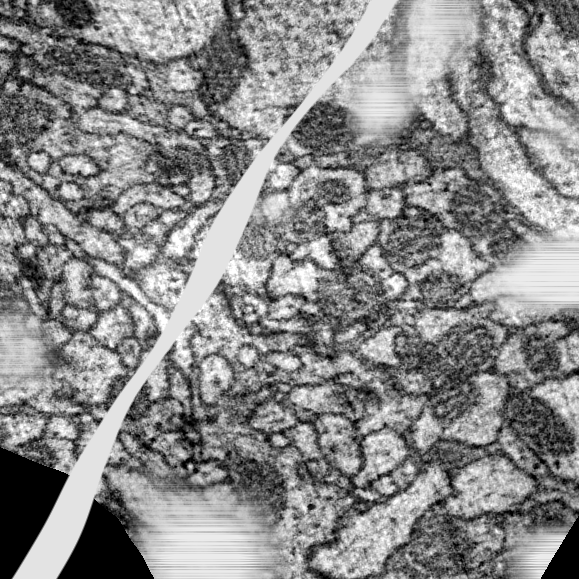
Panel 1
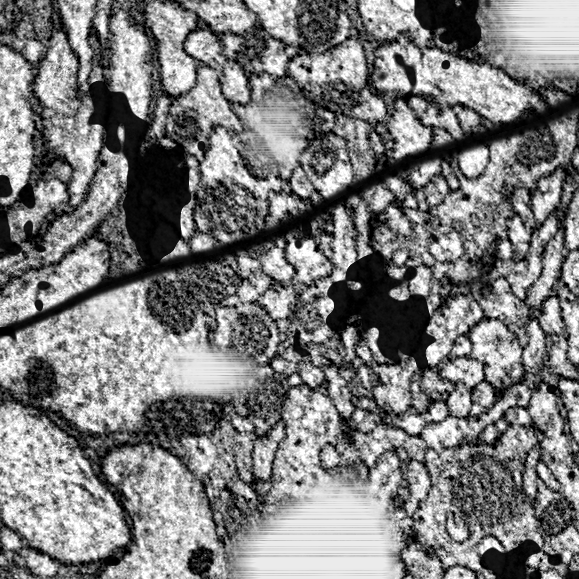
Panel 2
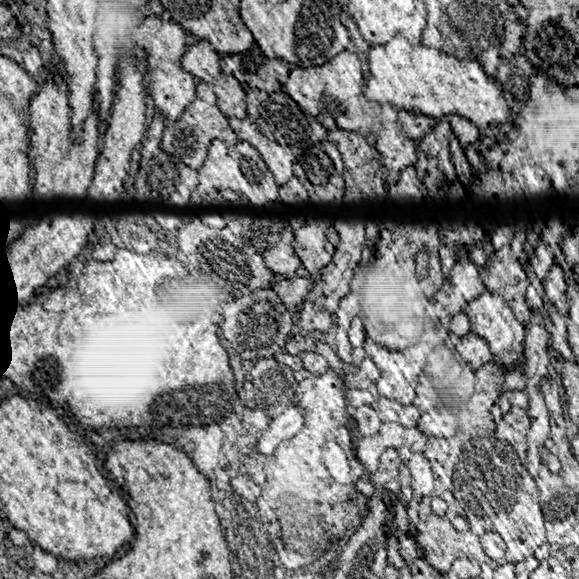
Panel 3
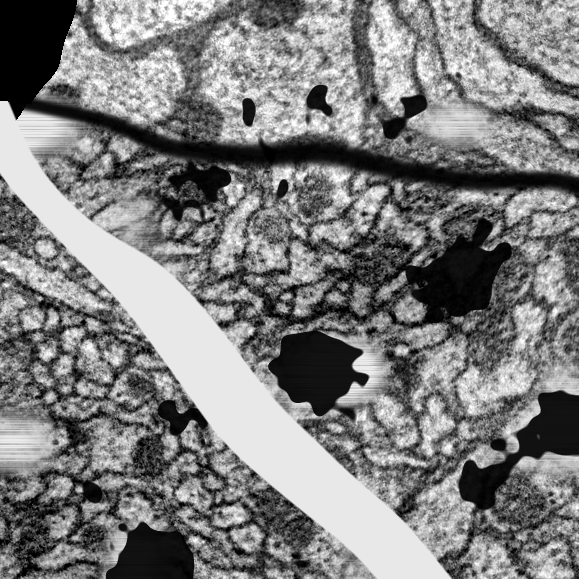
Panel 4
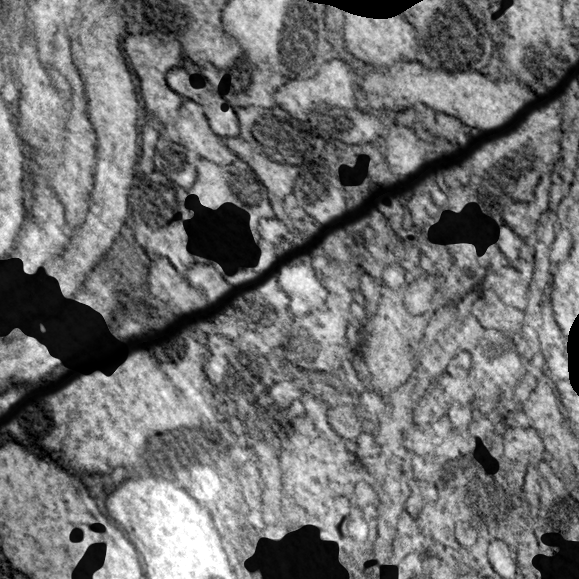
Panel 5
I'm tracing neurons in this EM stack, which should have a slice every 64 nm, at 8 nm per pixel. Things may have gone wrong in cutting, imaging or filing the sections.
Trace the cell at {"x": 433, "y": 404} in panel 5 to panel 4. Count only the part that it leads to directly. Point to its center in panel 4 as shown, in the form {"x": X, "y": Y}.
{"x": 116, "y": 352}

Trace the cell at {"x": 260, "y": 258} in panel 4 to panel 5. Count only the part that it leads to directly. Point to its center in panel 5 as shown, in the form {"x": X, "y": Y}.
{"x": 313, "y": 343}

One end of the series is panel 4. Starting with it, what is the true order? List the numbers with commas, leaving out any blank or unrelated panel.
4, 1, 5, 2, 3

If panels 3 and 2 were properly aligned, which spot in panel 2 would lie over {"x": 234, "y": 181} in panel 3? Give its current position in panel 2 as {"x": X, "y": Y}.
{"x": 238, "y": 172}

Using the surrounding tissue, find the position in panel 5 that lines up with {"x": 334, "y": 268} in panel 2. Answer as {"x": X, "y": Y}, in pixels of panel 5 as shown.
{"x": 327, "y": 293}

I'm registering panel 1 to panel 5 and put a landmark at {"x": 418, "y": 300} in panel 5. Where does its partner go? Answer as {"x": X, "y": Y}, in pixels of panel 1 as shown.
{"x": 216, "y": 361}

